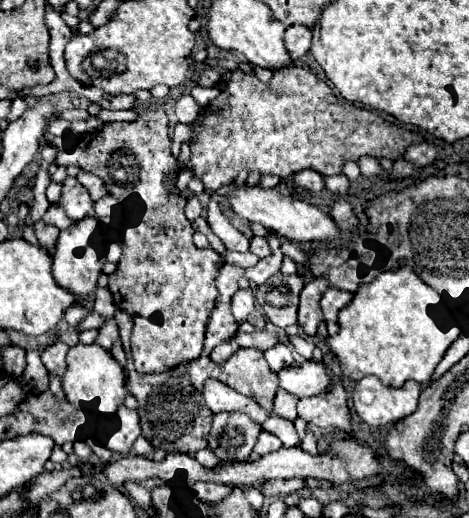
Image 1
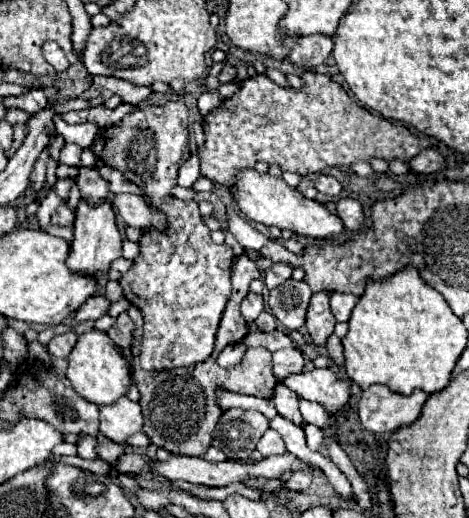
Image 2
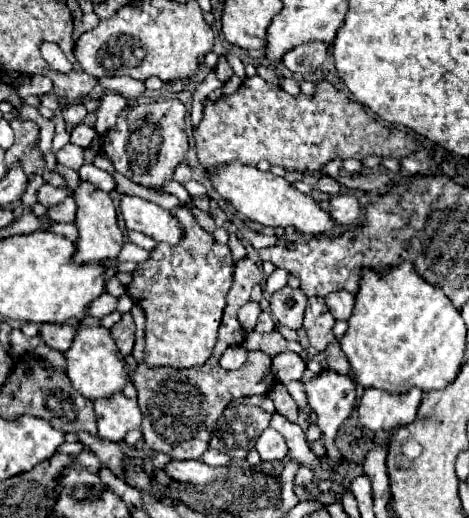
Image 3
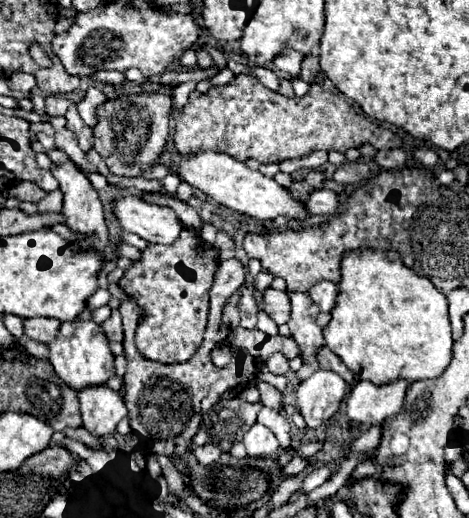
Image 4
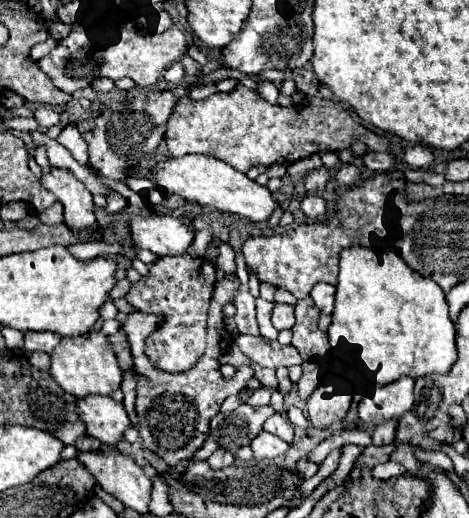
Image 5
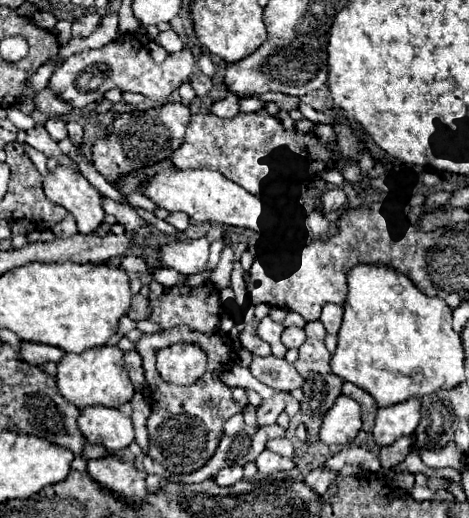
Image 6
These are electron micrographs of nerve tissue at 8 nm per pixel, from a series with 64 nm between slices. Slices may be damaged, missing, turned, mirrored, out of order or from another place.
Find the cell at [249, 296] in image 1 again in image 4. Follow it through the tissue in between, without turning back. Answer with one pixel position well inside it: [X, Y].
[231, 313]

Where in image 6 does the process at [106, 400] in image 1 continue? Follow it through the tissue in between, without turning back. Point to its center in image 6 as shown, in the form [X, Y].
[98, 377]

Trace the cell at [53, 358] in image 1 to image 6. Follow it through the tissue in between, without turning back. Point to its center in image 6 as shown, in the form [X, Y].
[34, 353]

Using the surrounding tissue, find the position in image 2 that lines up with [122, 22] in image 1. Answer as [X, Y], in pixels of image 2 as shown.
[146, 16]

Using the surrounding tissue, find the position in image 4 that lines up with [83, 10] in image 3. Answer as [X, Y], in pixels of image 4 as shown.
[67, 6]

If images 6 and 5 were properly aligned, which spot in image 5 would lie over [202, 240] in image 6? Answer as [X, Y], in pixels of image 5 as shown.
[191, 223]

